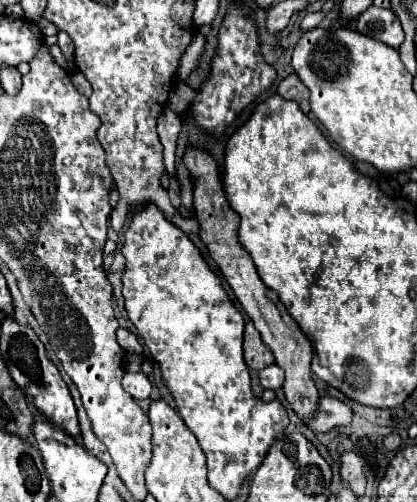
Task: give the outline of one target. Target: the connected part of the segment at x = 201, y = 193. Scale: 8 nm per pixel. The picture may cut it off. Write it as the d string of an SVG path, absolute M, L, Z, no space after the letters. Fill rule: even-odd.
M189 144L183 154L183 164L187 166L191 184L193 184L193 206L195 206L195 218L199 222L199 238L207 246L211 258L215 260L221 274L233 288L237 300L241 302L241 306L253 320L255 328L263 336L263 342L275 354L275 364L279 364L285 370L283 390L285 390L287 402L291 404L291 408L303 422L309 422L317 414L317 406L319 406L319 392L311 378L313 348L311 348L307 336L299 330L297 322L289 316L289 312L283 306L283 302L279 300L277 292L273 292L271 288L267 288L263 284L249 252L245 252L243 244L239 242L239 214L229 206L229 202L221 190L219 168L217 168L217 162L211 156L211 152Z

